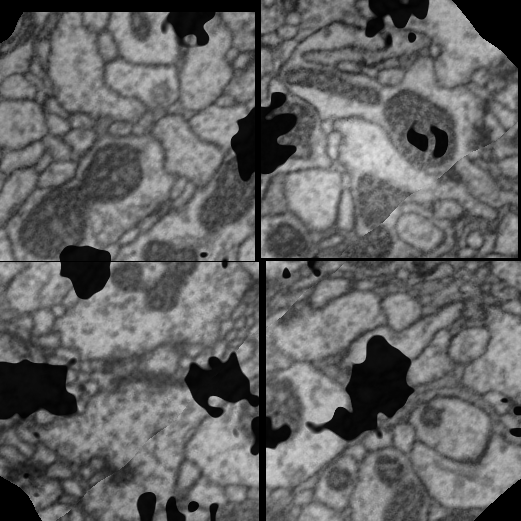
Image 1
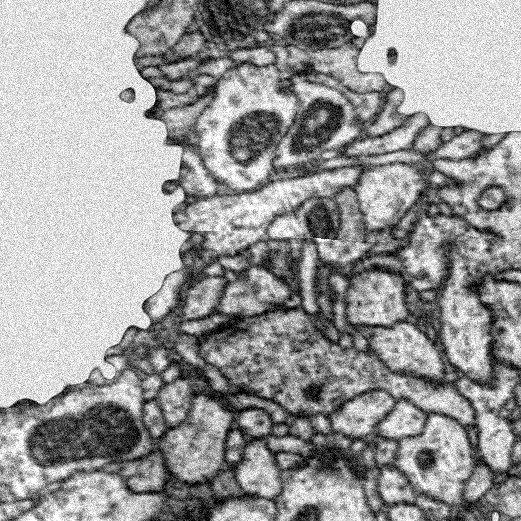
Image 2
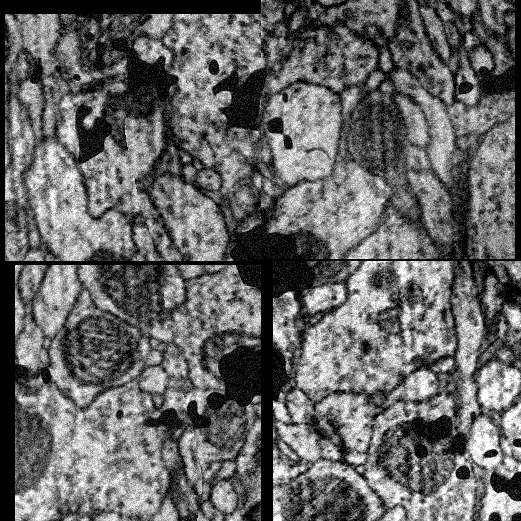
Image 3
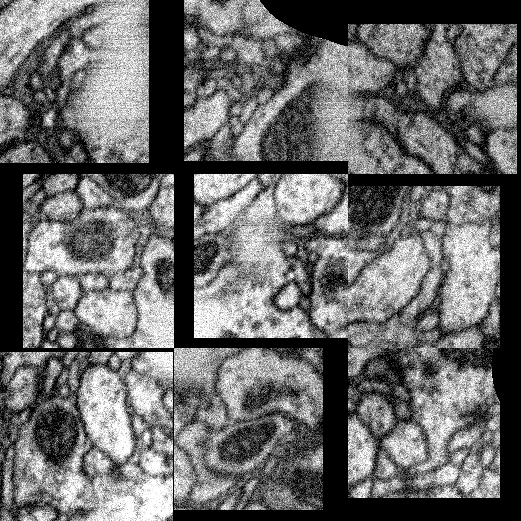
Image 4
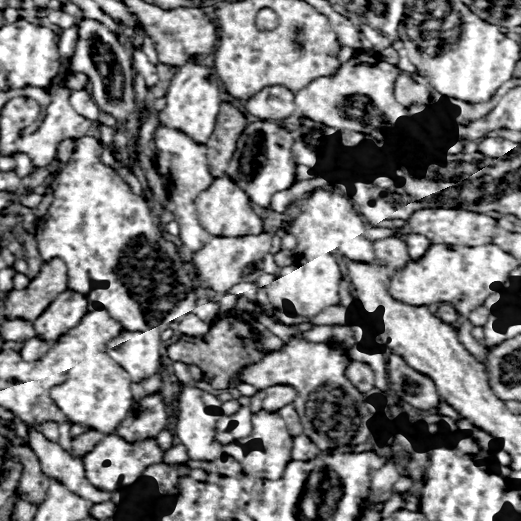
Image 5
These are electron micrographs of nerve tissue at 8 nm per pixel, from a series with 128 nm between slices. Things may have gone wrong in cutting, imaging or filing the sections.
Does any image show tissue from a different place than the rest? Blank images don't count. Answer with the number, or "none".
3

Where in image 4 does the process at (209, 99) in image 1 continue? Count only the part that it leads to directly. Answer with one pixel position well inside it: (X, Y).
(437, 73)

